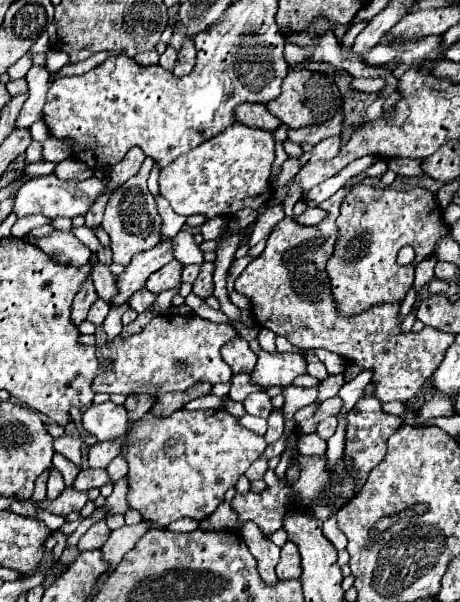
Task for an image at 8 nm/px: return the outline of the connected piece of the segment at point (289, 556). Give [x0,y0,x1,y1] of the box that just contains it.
[275,541,301,579]

